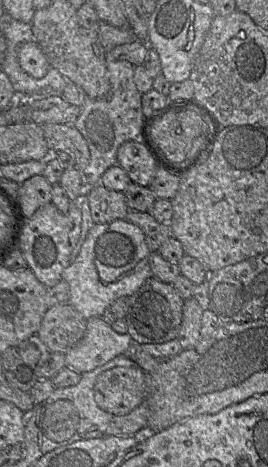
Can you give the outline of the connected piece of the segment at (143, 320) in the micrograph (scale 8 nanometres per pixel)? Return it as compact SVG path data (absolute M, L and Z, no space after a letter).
M149 277L139 289L128 297L125 317L127 333L139 344L162 344L178 337L183 318L184 299L172 284Z

